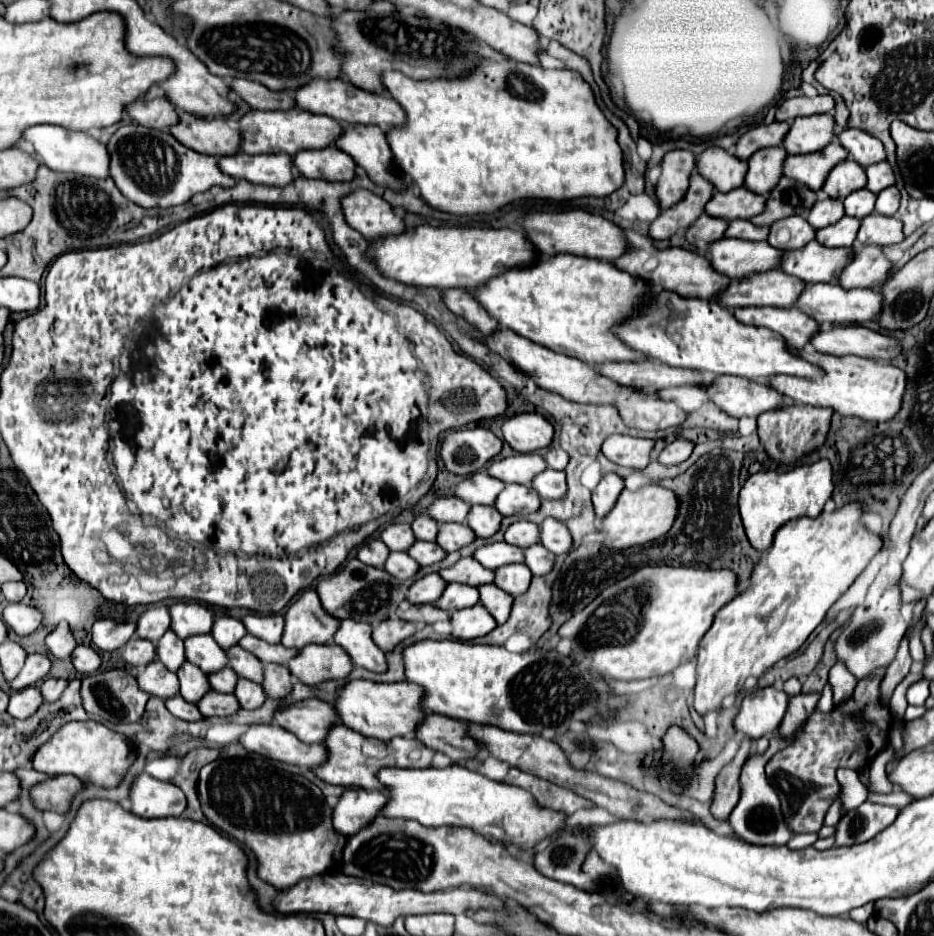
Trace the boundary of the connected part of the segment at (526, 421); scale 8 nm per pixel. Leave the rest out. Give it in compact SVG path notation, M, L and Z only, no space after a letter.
M516 414L502 424L504 440L516 452L534 452L546 448L552 442L554 428L540 414Z

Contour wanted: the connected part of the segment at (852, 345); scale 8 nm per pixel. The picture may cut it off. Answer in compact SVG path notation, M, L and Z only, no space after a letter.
M856 324L820 328L812 336L810 344L814 346L814 350L824 354L838 354L838 356L854 354L862 358L882 358L882 360L894 358L900 350L894 338L888 338L880 332Z

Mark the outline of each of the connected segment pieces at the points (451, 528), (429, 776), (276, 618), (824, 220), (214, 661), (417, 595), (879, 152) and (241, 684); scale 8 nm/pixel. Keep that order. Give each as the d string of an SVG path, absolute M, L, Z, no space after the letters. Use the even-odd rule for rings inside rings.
M454 522L438 524L438 538L436 538L436 542L446 552L460 550L462 546L470 544L474 538L476 538L474 532L466 524L454 524Z
M458 764L444 768L392 768L378 770L376 778L384 786L388 802L380 808L386 818L416 820L422 826L470 826L474 832L494 836L500 842L520 846L522 850L536 850L538 844L548 842L562 832L564 814L536 806L534 798L510 784L490 780Z
M248 614L242 618L242 624L250 634L254 634L266 642L280 642L284 618L282 618L282 614L266 614L266 616Z
M818 198L816 204L812 206L810 214L808 214L808 224L812 228L824 228L830 226L834 222L838 222L844 216L842 210L842 200L834 200L834 198Z
M196 634L186 638L184 650L186 650L186 660L202 668L202 672L206 674L222 670L222 666L226 666L226 654L214 642L214 638L210 638L210 634Z
M426 574L424 578L416 580L406 594L406 600L412 604L430 604L434 602L434 598L438 598L438 594L442 594L442 586L446 586L446 582L442 578L438 578L438 574Z
M846 128L836 134L836 138L842 148L850 154L850 158L854 158L864 168L870 166L870 162L880 162L886 158L882 142L860 128Z
M238 678L238 684L234 688L234 696L238 698L240 706L248 708L248 710L254 710L254 708L262 706L262 702L266 698L262 686L252 682L252 680L246 680L246 678Z

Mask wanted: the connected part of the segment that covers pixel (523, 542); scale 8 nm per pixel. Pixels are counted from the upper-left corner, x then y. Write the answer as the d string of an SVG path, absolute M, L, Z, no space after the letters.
M522 520L522 522L514 522L508 526L506 534L504 534L504 540L508 544L514 544L514 546L532 546L538 542L538 524L532 524L528 520Z

